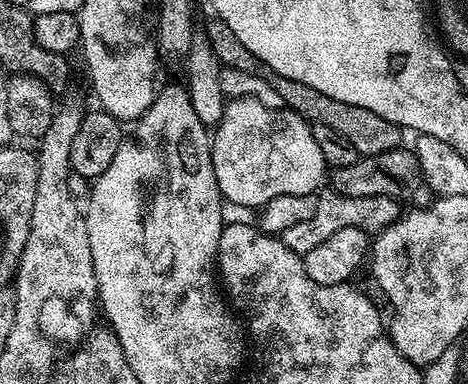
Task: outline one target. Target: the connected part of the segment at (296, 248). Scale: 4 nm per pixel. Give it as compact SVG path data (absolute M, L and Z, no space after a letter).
M323 189L318 192L315 200L315 212L309 221L301 221L301 225L292 225L285 229L282 235L283 244L293 253L300 257L309 253L309 249L317 249L321 241L329 241L337 229L346 227L356 227L368 233L378 233L387 228L388 225L395 222L401 214L398 198L390 194L375 196L347 196L334 189Z

